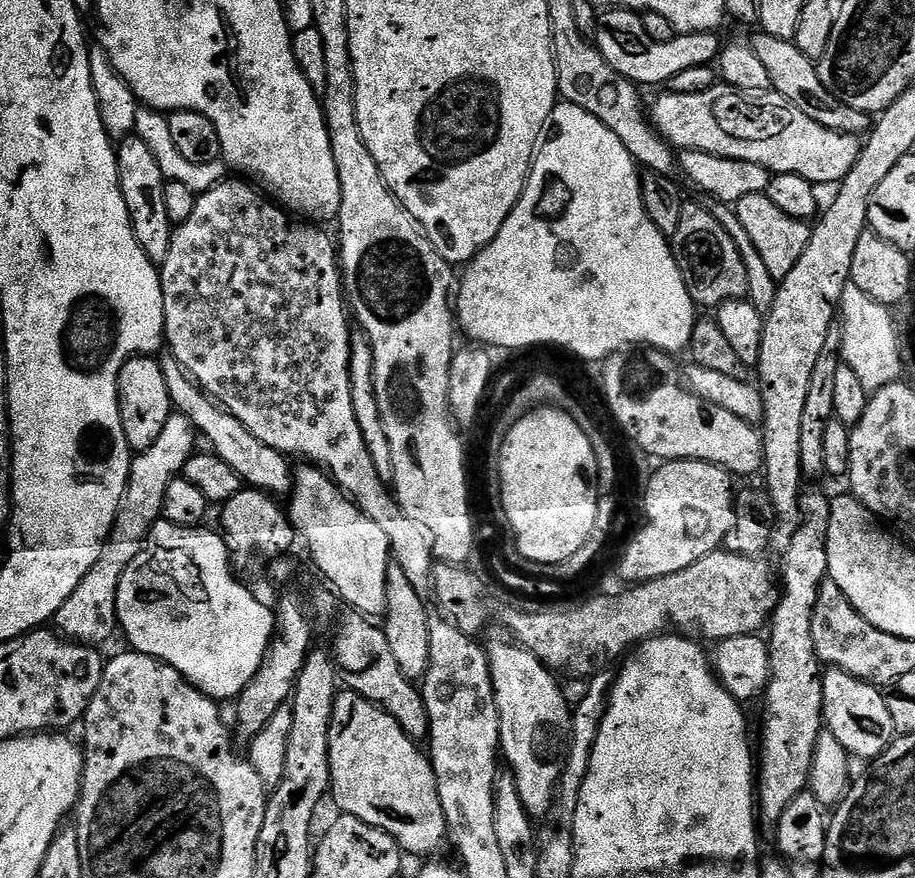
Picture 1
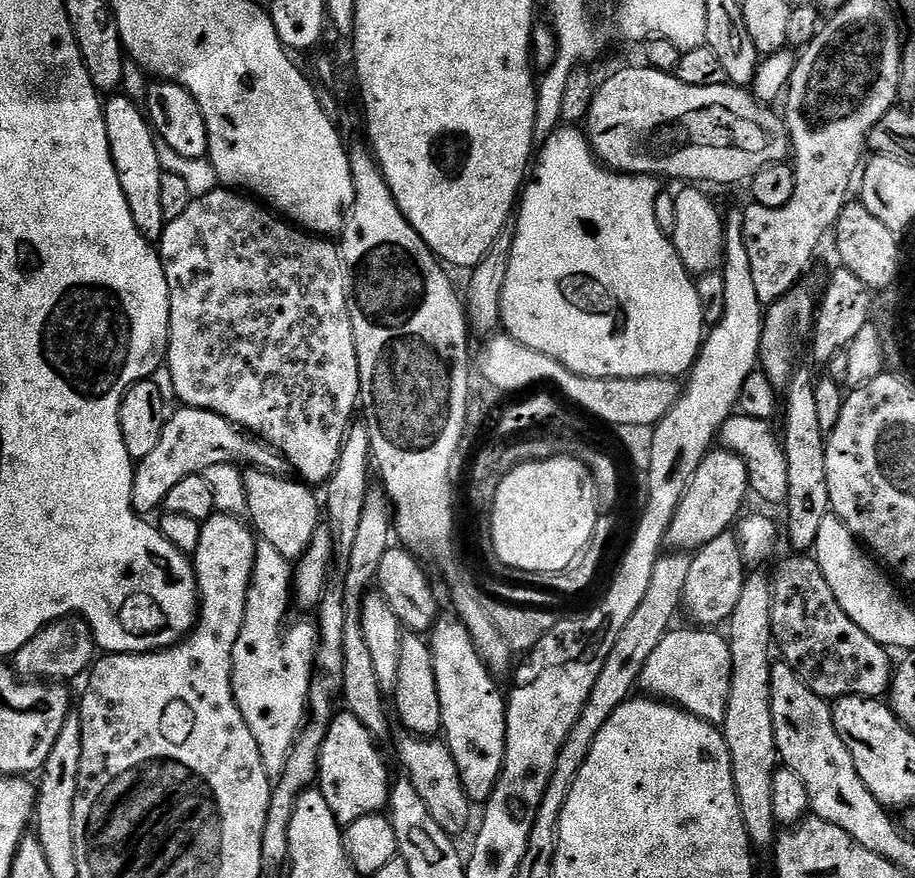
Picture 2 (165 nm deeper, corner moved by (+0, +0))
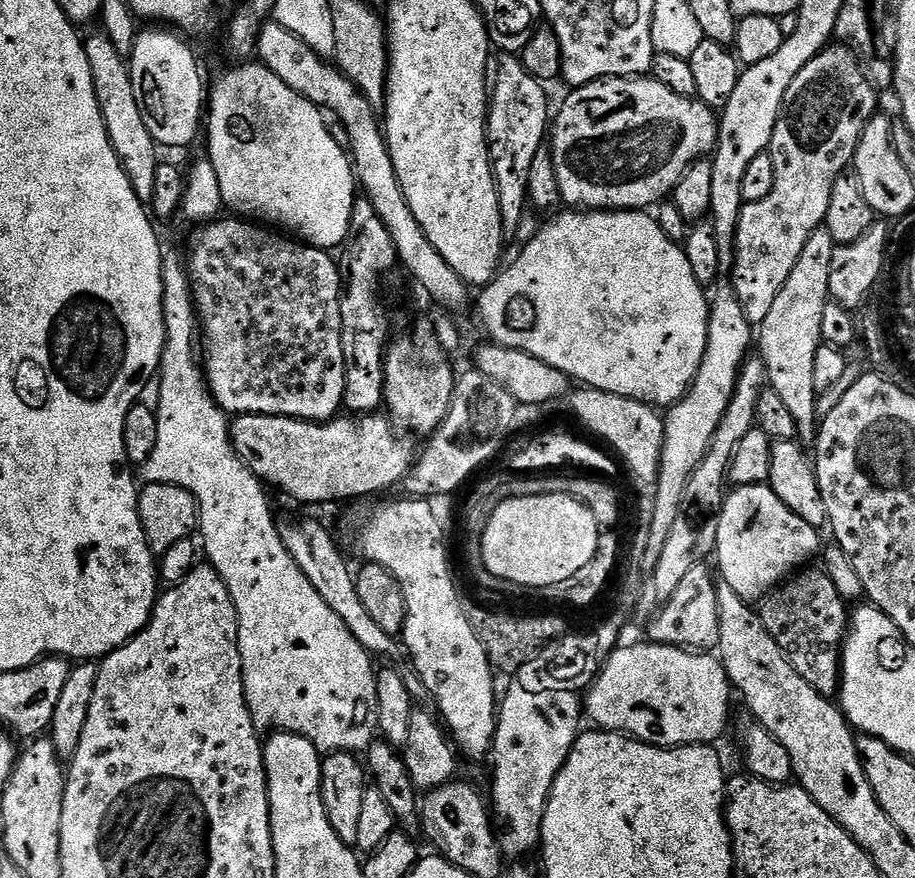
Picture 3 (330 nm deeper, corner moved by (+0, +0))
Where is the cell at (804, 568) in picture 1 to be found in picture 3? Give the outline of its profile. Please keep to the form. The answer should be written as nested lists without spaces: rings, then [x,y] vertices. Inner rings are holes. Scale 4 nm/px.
[[[822,226],[814,230],[814,234],[810,234],[810,239],[806,241],[806,247],[802,249],[802,255],[798,257],[794,270],[790,270],[790,278],[786,278],[782,290],[778,290],[778,298],[774,298],[766,318],[762,318],[762,322],[758,325],[758,358],[764,363],[767,387],[772,388],[774,394],[778,394],[781,402],[790,409],[790,414],[794,417],[797,437],[808,446],[815,445],[818,431],[819,397],[814,386],[814,358],[822,346],[822,314],[830,303],[828,295],[830,261],[834,258],[834,250],[837,246],[834,238],[830,238],[828,228]]]

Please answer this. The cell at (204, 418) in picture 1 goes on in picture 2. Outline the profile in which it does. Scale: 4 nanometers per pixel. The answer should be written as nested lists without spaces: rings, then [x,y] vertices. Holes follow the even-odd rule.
[[[261,468],[247,469],[244,472],[244,489],[248,503],[246,516],[257,537],[263,543],[274,546],[274,550],[278,550],[278,554],[282,554],[289,562],[295,562],[310,546],[310,540],[314,538],[314,530],[318,530],[322,522],[322,504],[321,501],[320,504],[316,501],[316,496],[312,493],[315,491],[309,485],[296,478],[288,479],[287,475],[275,476],[272,472],[264,472]]]

